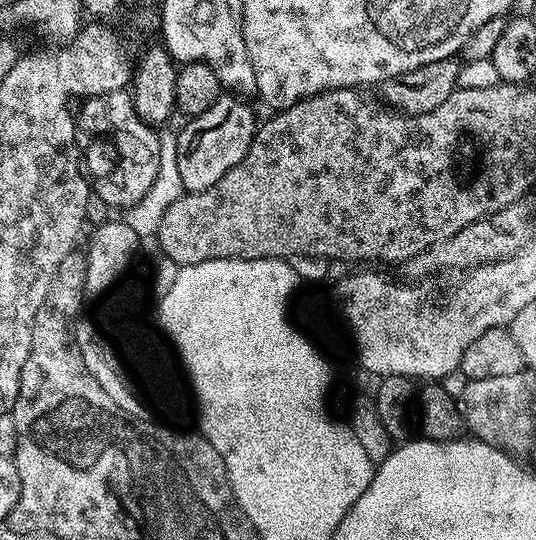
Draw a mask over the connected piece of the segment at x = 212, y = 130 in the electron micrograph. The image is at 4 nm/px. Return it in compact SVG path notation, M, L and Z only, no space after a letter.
M222 94L214 106L210 106L210 110L191 117L188 125L176 132L178 171L185 193L201 192L214 186L214 182L218 182L226 170L238 166L238 162L246 158L256 137L258 119L244 100L247 99L236 94Z

